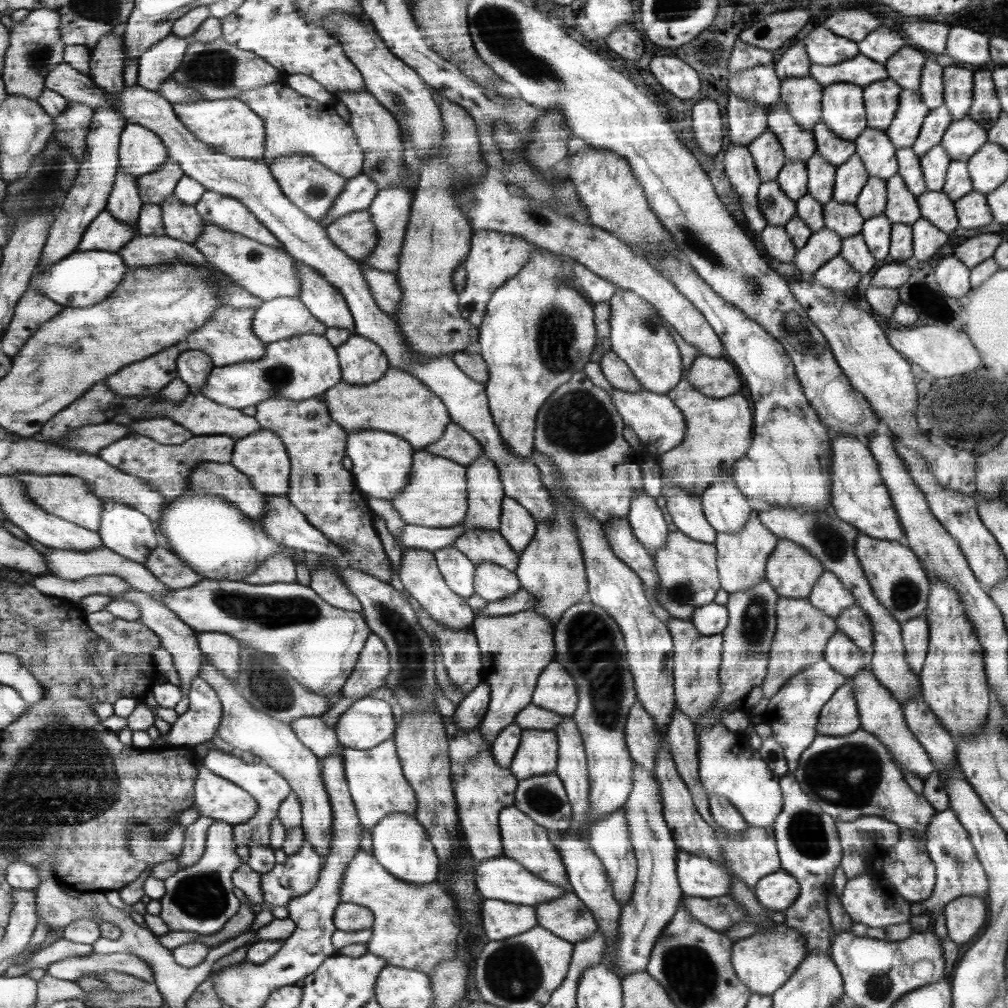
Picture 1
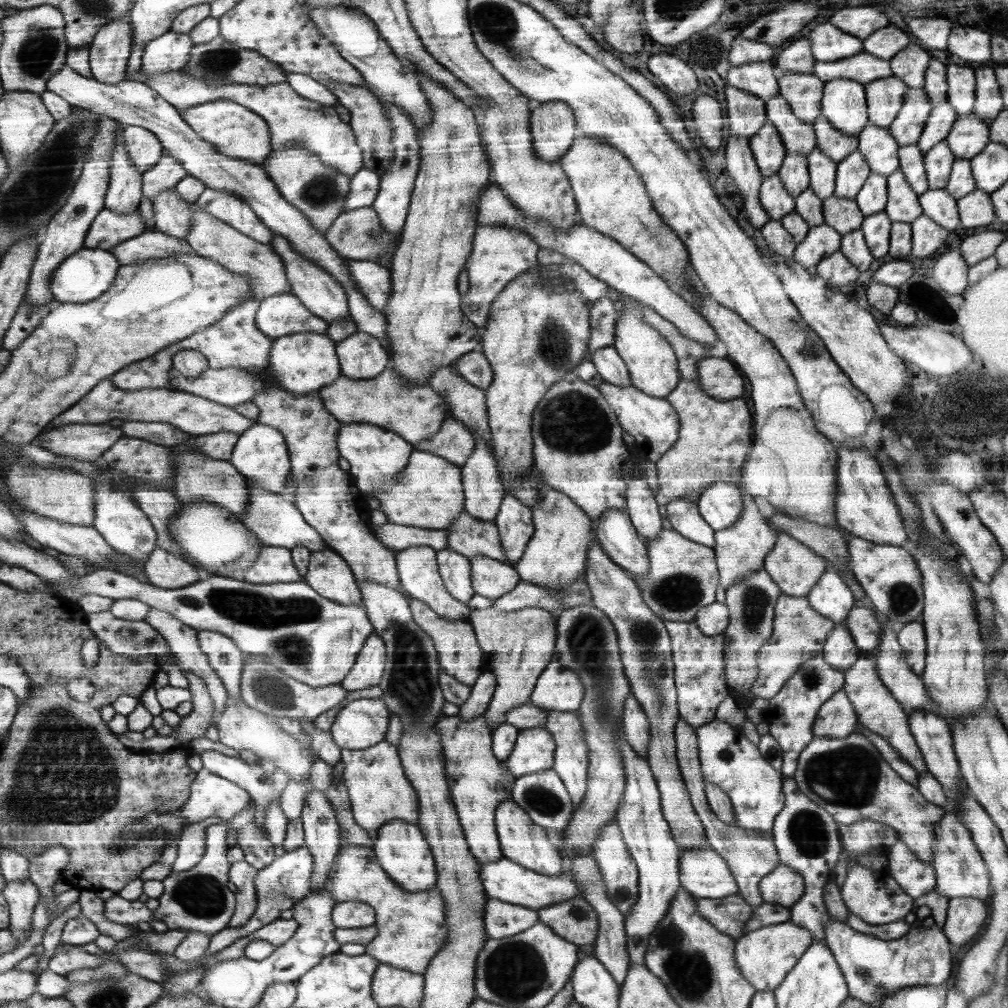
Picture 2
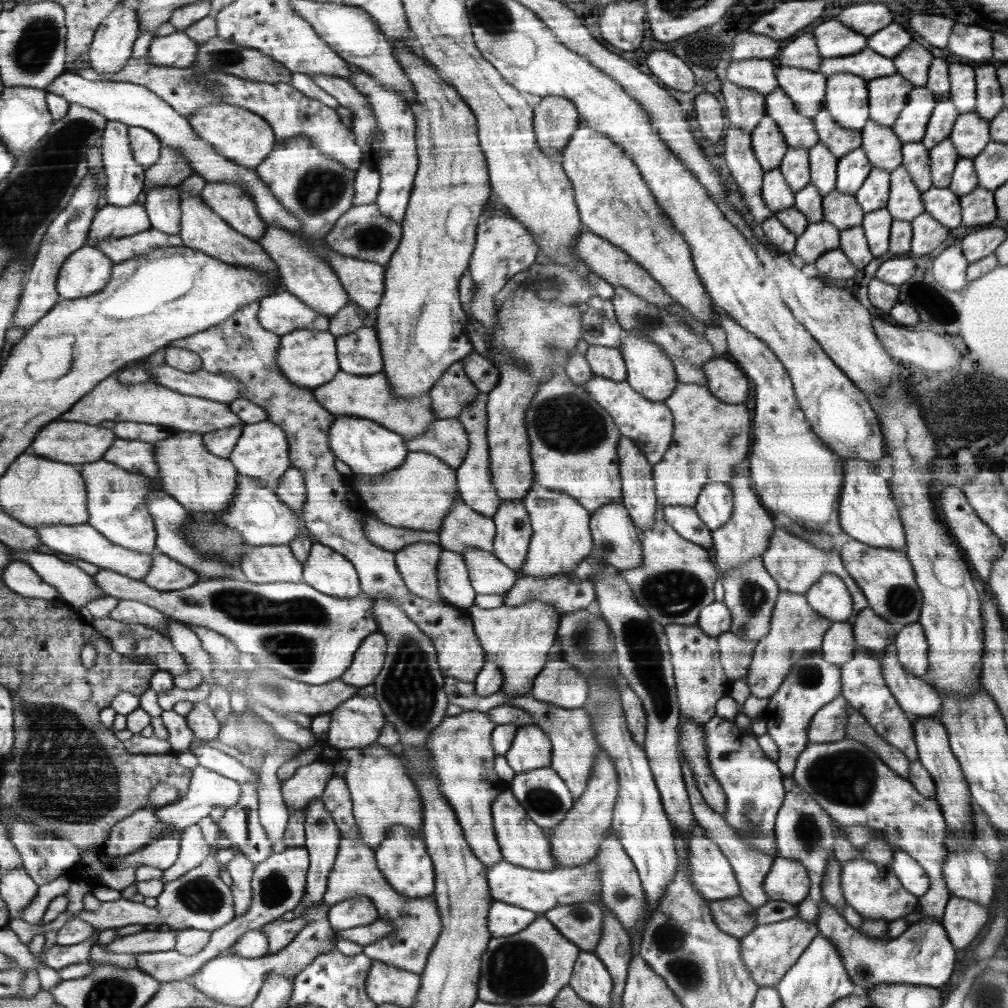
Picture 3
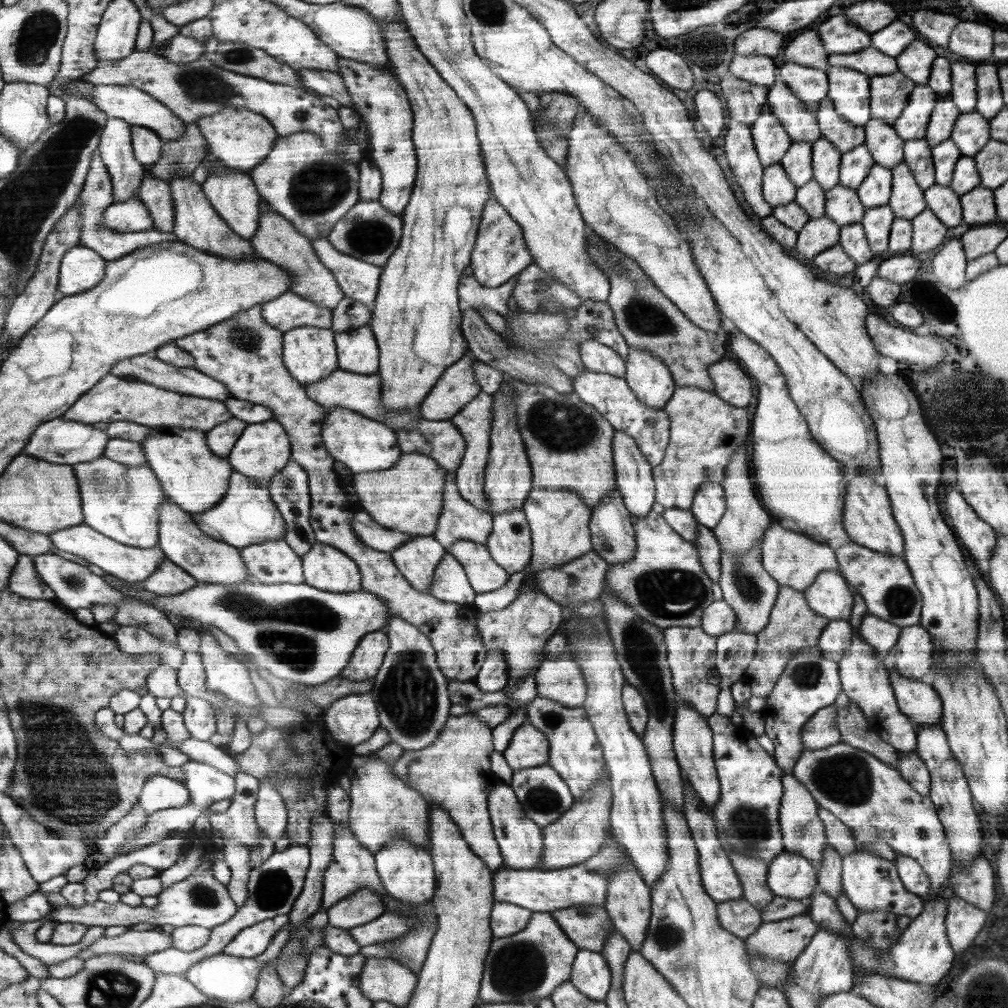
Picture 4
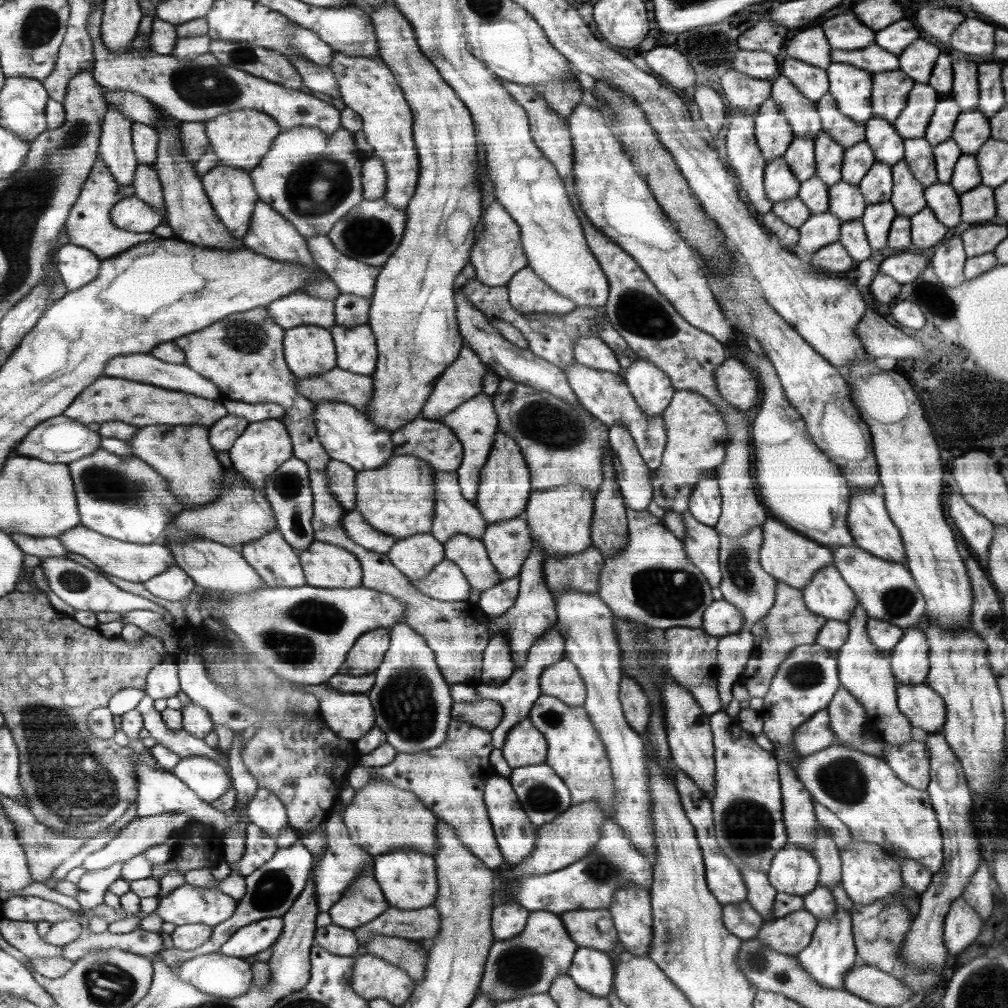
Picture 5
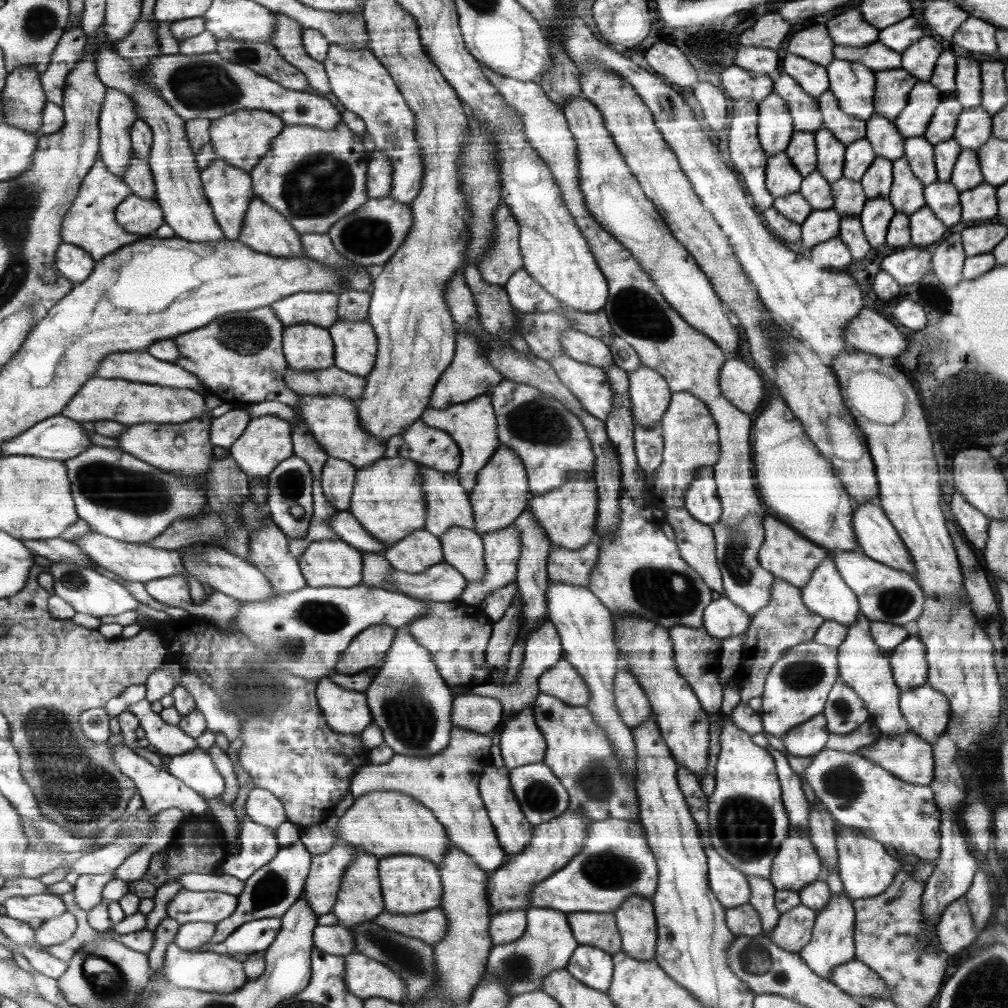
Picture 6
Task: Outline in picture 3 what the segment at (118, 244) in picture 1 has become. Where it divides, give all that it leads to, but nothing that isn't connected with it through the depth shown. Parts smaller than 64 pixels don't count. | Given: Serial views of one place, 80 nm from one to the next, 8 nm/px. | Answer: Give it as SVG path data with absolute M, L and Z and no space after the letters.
M138 204L128 206L103 205L99 207L91 222L90 237L86 244L93 246L109 238L133 238L151 228L150 216L146 206Z

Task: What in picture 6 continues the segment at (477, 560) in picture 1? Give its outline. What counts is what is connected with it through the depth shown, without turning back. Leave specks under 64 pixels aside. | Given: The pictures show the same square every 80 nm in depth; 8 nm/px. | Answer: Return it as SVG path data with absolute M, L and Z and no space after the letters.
M420 464L420 477L423 480L423 494L426 494L427 520L424 529L442 538L453 526L461 526L475 530L474 507L471 505L470 495L465 490L456 472L444 473L433 467Z

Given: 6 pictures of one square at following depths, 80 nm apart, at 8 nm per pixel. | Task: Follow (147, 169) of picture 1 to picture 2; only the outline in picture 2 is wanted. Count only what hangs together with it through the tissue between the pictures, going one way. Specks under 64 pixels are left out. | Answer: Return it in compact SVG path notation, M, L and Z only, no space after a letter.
M125 126L124 130L128 160L140 172L146 172L156 166L166 153L160 139L153 132L141 126Z

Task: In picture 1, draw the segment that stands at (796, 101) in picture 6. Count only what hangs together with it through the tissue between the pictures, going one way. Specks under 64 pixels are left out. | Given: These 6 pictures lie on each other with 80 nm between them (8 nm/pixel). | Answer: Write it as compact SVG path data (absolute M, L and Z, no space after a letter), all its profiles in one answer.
M787 103L768 106L768 130L779 137L786 161L808 161L818 152L818 143L810 130L804 130L787 109Z

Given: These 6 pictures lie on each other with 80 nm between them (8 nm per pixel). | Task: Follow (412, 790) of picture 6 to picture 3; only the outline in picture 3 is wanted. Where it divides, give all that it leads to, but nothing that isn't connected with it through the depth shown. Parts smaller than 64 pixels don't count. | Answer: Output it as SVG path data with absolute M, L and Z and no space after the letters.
M463 711L455 716L446 716L429 737L431 762L435 763L436 775L443 797L448 799L459 822L466 831L472 851L489 867L502 861L502 848L494 826L494 802L503 790L510 789L494 771L494 744L491 734L497 725L487 713Z

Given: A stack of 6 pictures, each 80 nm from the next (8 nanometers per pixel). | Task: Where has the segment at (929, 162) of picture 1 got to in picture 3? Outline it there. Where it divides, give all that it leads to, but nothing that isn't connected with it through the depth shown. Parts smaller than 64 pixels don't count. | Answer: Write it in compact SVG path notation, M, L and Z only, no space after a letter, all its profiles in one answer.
M944 139L929 150L932 184L934 187L944 188L950 184L955 164L960 158L952 141Z

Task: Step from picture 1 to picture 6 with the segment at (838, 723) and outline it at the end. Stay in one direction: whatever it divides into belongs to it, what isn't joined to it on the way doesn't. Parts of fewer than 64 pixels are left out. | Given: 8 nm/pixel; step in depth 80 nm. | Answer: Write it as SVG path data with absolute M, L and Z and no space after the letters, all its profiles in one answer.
M821 713L819 716L812 717L810 721L795 726L781 738L785 752L792 756L812 756L819 753L828 742L830 732L826 725L826 717Z

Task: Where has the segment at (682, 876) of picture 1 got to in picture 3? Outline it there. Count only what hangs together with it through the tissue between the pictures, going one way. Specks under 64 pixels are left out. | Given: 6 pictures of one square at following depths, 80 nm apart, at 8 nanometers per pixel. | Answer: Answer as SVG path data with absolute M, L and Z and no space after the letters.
M698 820L689 840L688 874L696 890L709 901L739 896L742 889L727 855L708 839Z

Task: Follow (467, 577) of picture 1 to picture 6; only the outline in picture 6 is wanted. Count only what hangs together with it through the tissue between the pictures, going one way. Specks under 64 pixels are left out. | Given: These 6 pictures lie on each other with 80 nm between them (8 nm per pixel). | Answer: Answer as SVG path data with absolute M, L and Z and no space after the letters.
M446 562L431 566L418 574L392 569L389 580L398 593L436 602L450 602L461 598L468 581L456 567Z

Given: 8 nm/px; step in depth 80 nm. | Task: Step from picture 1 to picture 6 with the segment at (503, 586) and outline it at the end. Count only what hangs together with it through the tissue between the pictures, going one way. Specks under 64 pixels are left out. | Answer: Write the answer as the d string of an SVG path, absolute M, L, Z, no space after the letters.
M453 526L442 536L443 562L451 564L468 581L478 582L486 574L483 538L475 530Z

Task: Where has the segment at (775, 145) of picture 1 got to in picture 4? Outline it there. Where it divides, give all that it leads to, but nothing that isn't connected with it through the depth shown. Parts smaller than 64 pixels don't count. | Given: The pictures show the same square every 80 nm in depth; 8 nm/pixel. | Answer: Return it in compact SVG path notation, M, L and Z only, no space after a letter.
M764 105L760 116L751 125L754 146L764 168L780 162L794 142L771 106Z

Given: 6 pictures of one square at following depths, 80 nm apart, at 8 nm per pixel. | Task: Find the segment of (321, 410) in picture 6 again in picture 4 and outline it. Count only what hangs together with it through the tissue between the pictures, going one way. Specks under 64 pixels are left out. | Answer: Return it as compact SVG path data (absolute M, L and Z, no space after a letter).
M348 408L327 411L327 416L323 420L322 435L323 445L335 460L344 463L354 475L389 470L403 456L402 450L399 449L398 435L394 429Z

